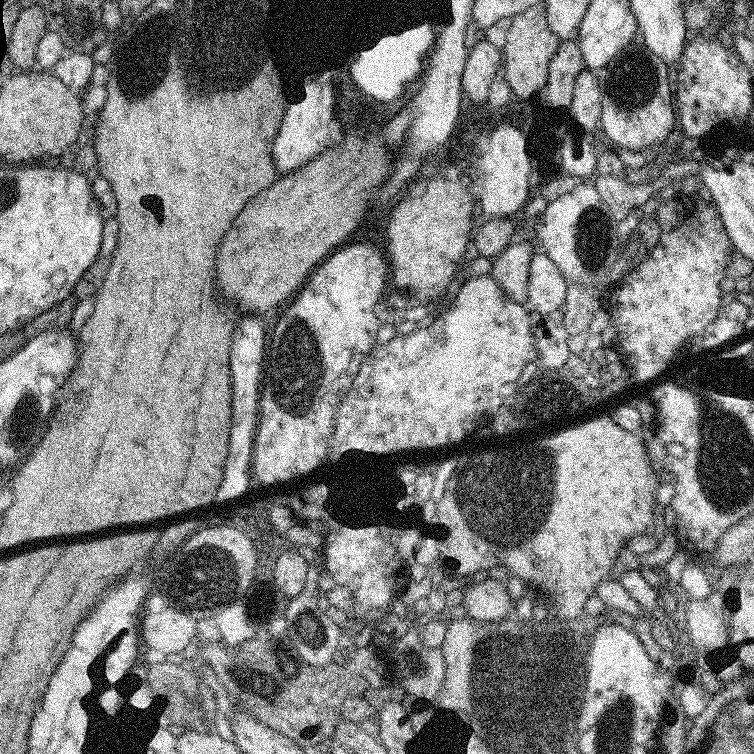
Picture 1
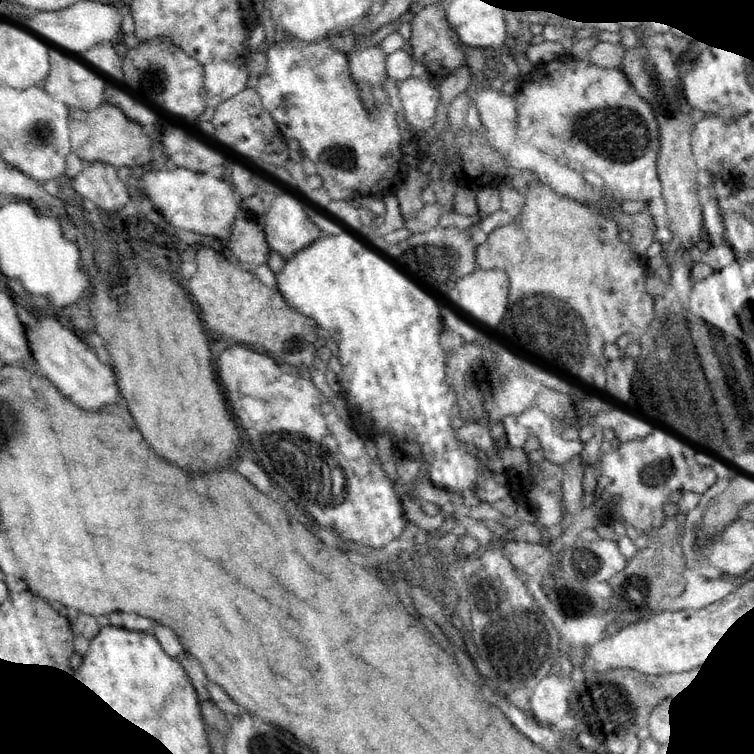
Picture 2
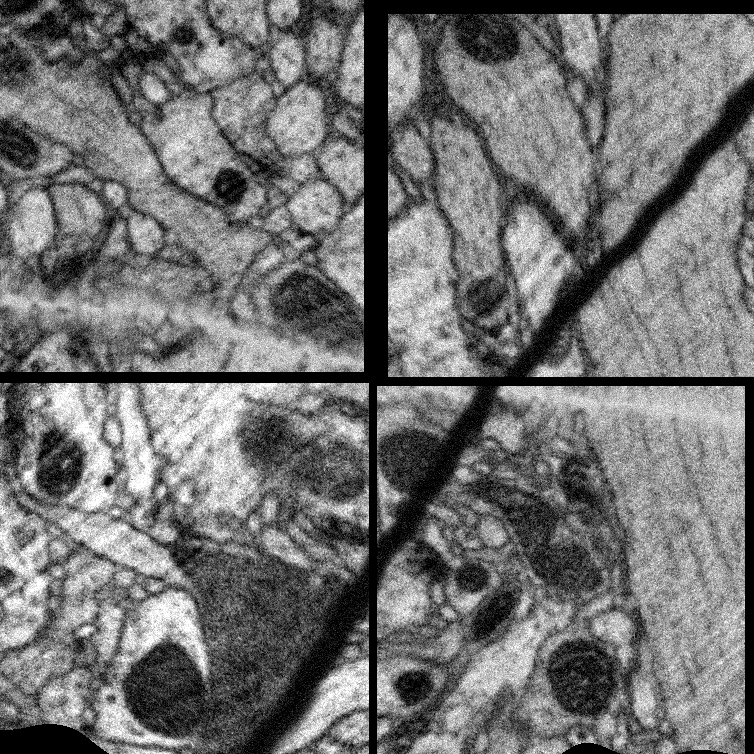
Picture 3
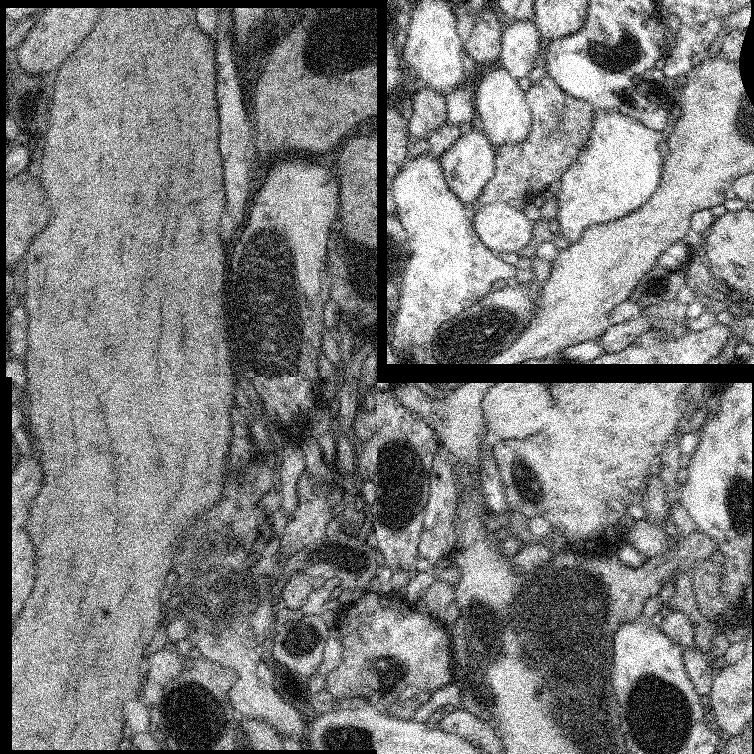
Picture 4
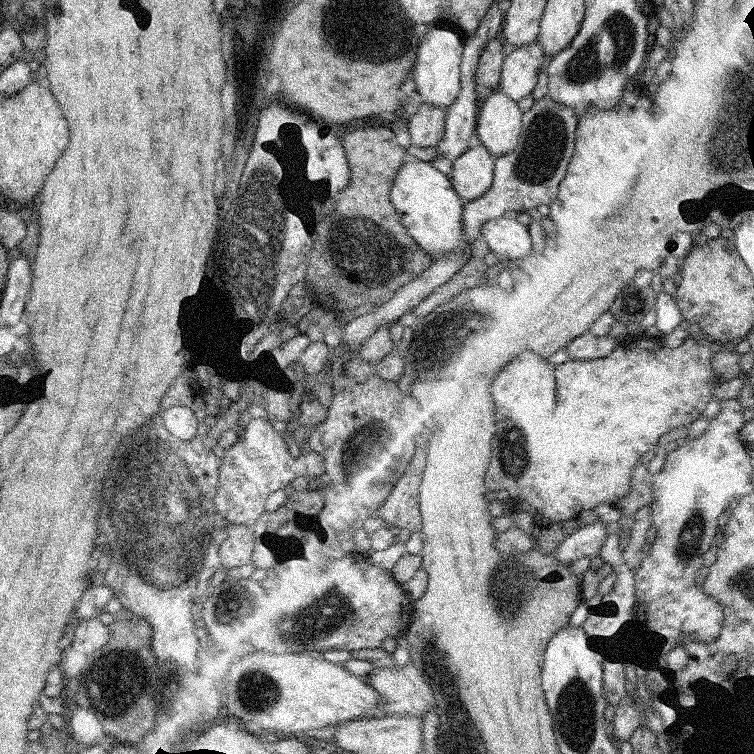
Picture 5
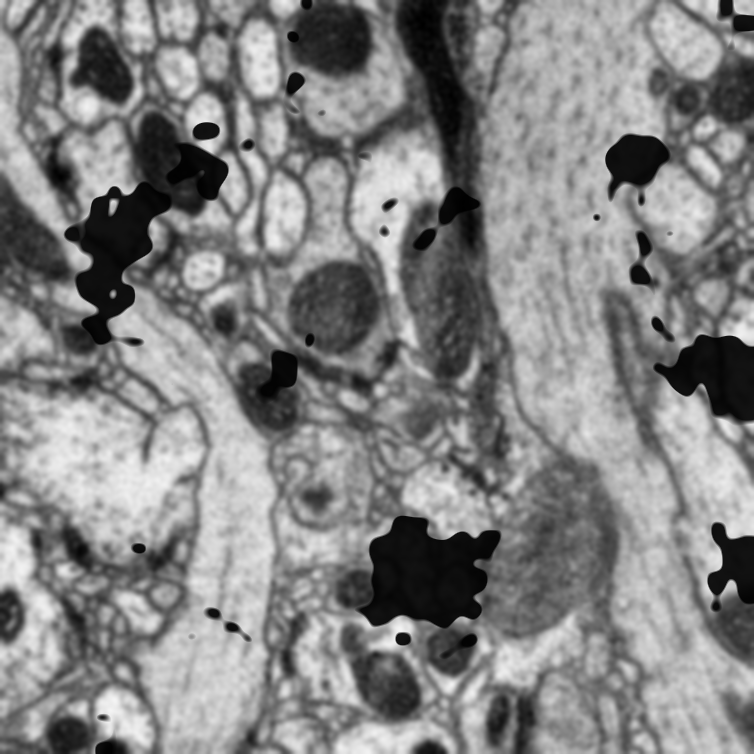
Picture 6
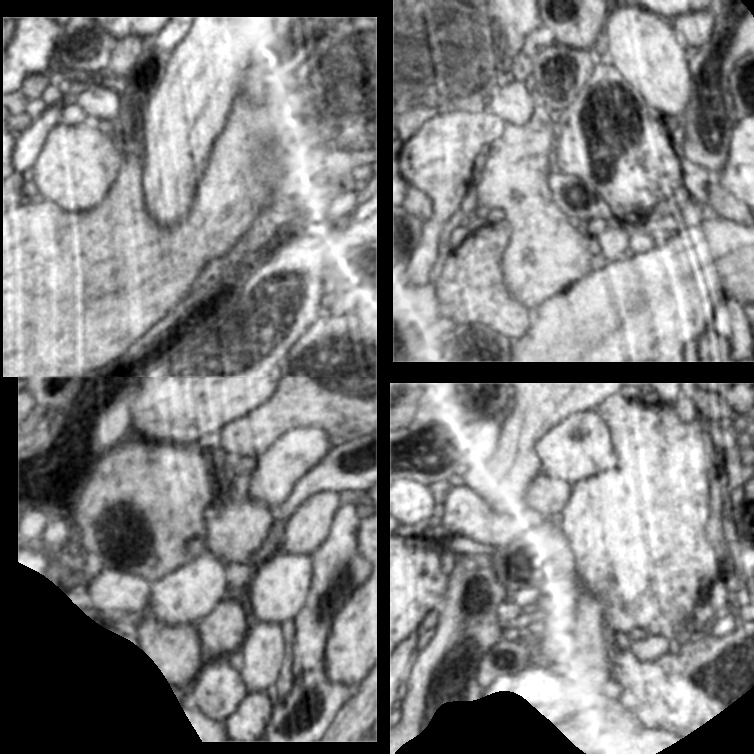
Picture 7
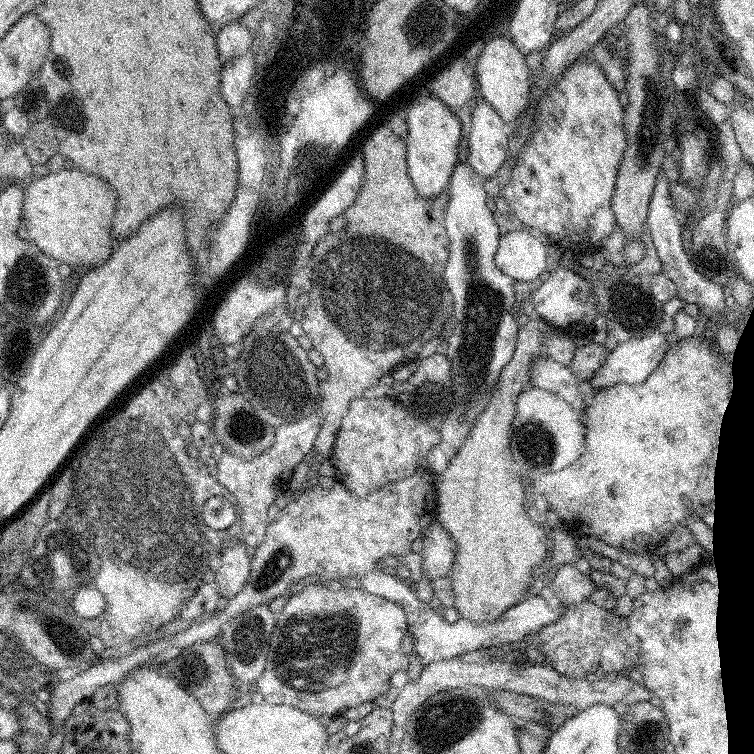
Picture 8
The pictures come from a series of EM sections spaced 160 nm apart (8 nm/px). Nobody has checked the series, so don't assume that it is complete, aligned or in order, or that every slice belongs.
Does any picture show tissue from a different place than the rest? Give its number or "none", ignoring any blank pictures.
none

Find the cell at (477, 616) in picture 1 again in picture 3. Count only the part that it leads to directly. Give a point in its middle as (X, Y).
(279, 546)

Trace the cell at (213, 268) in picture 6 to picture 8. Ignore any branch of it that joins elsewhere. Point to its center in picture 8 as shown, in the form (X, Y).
(521, 256)

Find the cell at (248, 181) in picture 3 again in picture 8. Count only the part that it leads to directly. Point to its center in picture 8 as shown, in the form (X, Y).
(564, 184)

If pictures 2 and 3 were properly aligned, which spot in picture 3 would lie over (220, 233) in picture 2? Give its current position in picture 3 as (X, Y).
(415, 137)

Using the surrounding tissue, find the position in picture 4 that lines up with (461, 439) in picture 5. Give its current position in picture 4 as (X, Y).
(475, 462)

